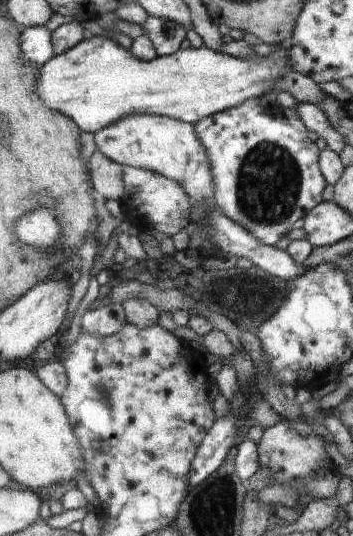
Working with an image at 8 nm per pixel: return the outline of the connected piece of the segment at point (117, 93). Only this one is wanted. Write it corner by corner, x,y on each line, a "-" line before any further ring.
94,36
79,41
73,48
61,54
55,54
53,59
45,63
38,72
36,93
50,109
71,117
85,132
96,133
108,124
122,119
122,116
135,113
171,117
197,124
201,119
217,115
218,112
226,111
251,97
260,99
274,88
274,84
284,72
291,69
290,63
286,60
290,47
286,50
284,45
285,43
279,44
275,52
269,52
270,47
262,49
264,62
263,58
260,62
255,62
232,57
223,52
216,53
205,46
183,49
169,56
157,55
153,60
144,61
129,49
124,49
114,38

